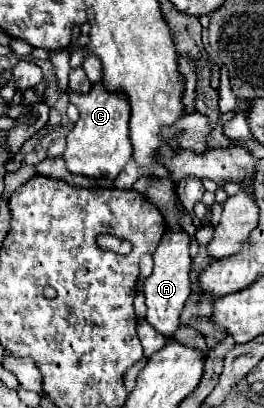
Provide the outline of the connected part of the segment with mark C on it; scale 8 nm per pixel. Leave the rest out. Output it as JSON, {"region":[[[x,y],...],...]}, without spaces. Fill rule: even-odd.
{"region":[[[100,82],[92,86],[90,94],[76,94],[72,90],[68,90],[66,94],[70,104],[74,104],[80,110],[80,120],[68,134],[66,150],[62,154],[66,160],[66,168],[72,174],[114,180],[132,160],[132,144],[128,136],[128,116],[130,116],[128,102],[120,94],[104,90]]]}

